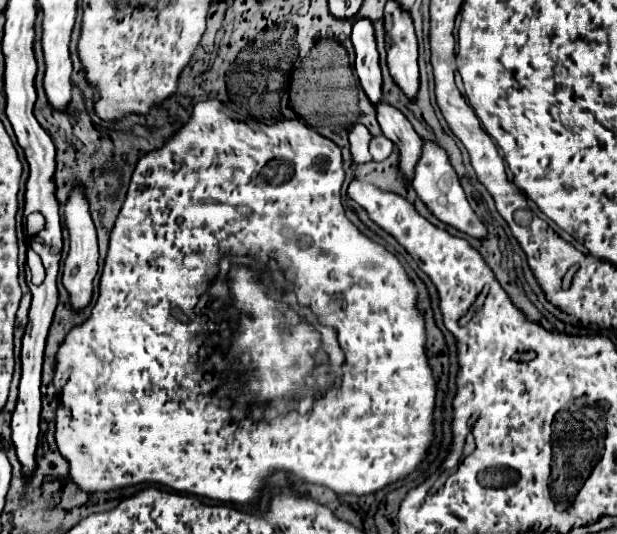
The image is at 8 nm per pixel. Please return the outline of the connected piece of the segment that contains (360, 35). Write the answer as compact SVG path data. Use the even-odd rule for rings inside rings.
M359 18L353 24L351 42L355 46L355 72L359 82L373 104L381 100L381 66L379 66L379 50L375 42L373 22L369 18Z

